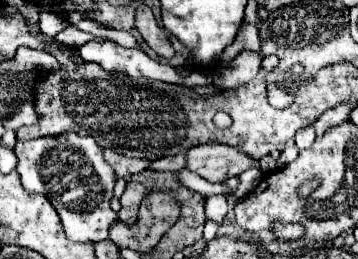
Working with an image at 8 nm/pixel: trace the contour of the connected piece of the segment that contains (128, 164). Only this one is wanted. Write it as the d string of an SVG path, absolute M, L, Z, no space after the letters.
M105 150L105 160L115 168L117 178L123 178L127 174L137 174L141 170L149 168L149 160L139 160L139 158L127 158L127 156L119 156L113 150Z

